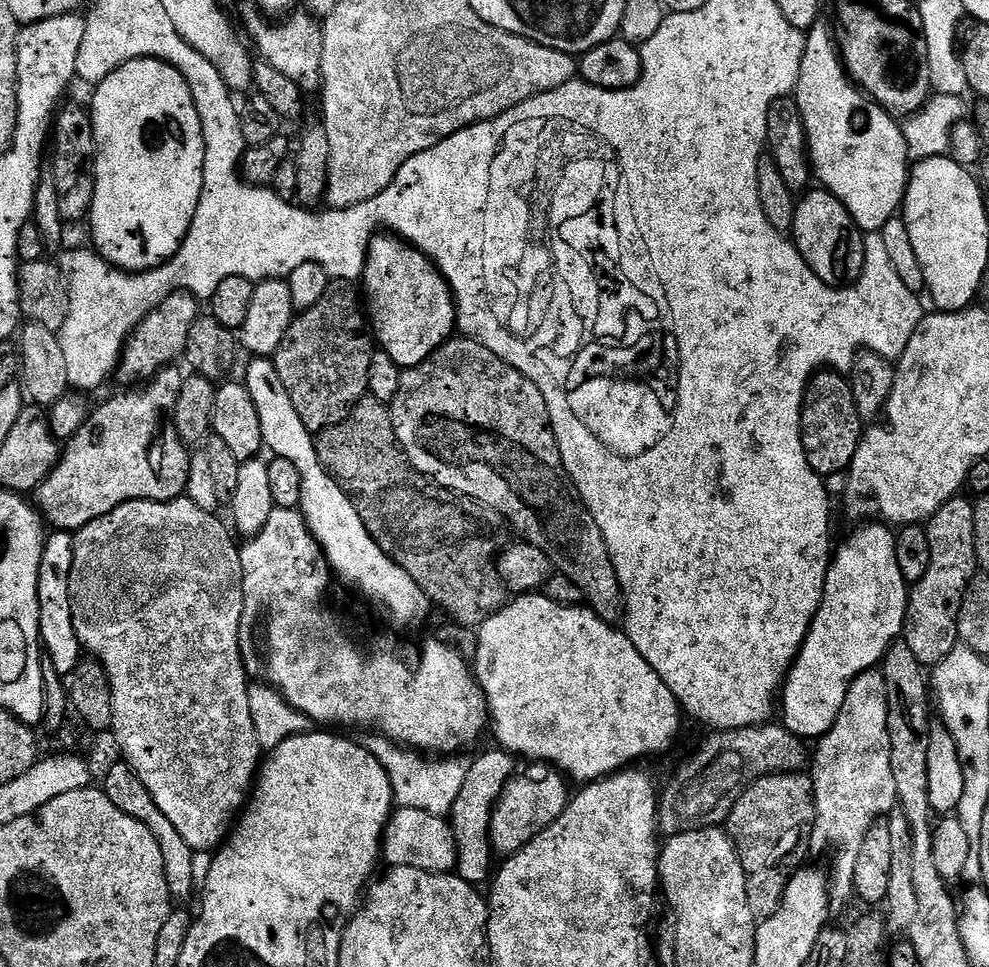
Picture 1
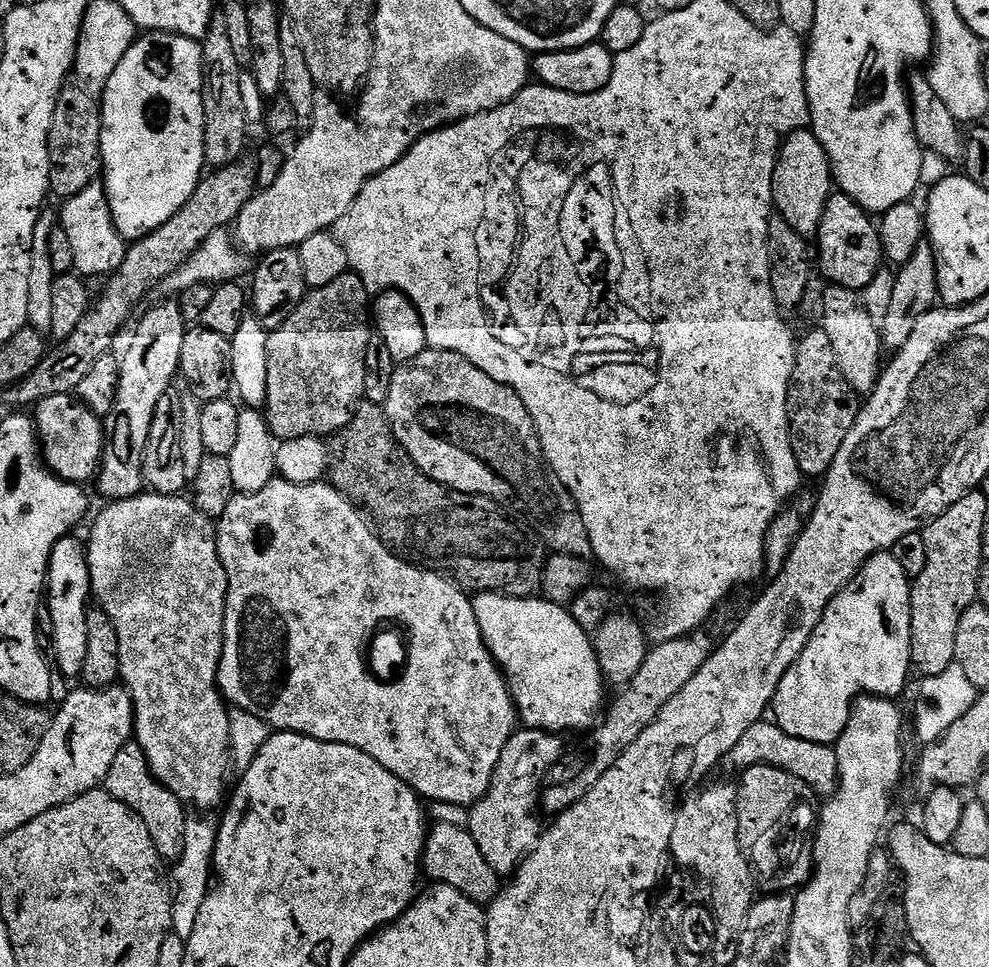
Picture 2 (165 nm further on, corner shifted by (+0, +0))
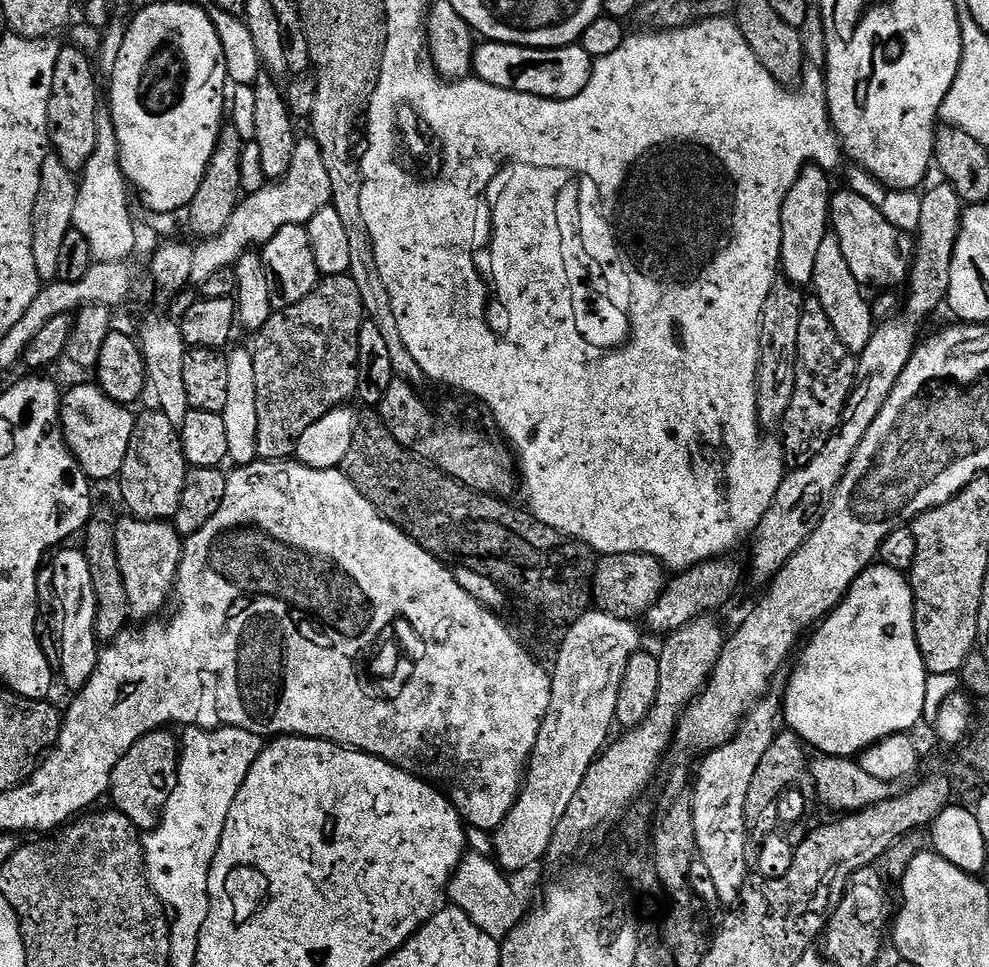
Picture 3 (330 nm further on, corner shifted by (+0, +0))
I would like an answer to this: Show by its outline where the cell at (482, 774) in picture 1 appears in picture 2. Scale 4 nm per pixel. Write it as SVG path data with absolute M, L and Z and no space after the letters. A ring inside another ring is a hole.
M513 732L502 750L502 758L498 758L498 766L494 770L492 785L489 786L487 794L468 808L468 832L482 850L482 857L486 858L486 862L501 878L511 877L536 849L541 838L541 813L538 809L542 804L542 785L552 767L565 759L566 751L564 752L564 744L560 740L563 739L551 732Z

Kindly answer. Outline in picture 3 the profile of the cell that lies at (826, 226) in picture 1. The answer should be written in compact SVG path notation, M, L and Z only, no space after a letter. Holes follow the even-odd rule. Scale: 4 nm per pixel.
M836 190L832 194L828 214L831 231L838 238L838 246L842 246L850 271L861 286L892 290L895 284L903 285L907 281L908 271L912 269L913 237L898 230L898 226L890 226L875 203L871 204L860 192Z

